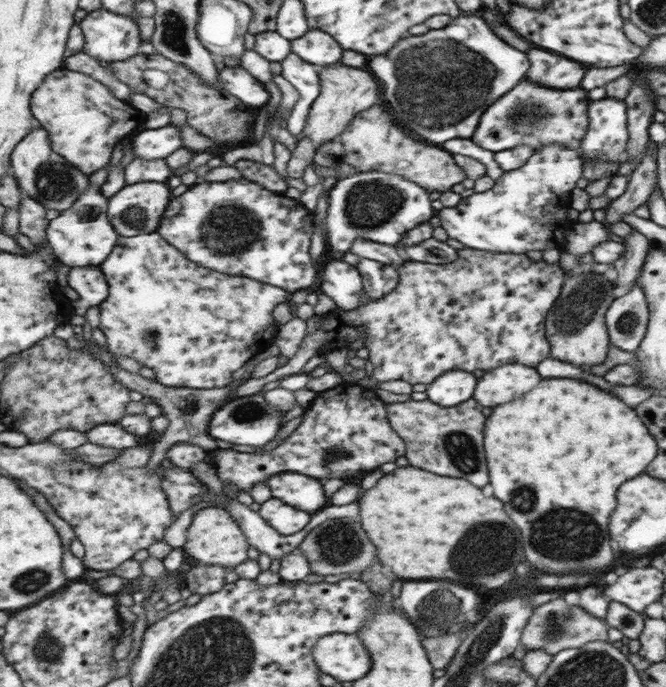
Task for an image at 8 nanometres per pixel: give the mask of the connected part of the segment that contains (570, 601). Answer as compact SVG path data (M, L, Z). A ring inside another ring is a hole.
M567 590L560 596L561 600L551 600L533 608L530 620L522 630L521 643L523 650L543 650L545 654L554 655L567 648L579 648L593 641L607 642L607 628L604 620L597 620L595 616L589 616L589 612L583 612L577 608L577 592Z

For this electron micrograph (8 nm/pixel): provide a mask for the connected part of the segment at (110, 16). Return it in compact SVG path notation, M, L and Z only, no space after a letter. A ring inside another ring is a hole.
M105 8L88 13L79 23L86 38L83 52L107 63L141 53L141 32L133 16L111 13Z

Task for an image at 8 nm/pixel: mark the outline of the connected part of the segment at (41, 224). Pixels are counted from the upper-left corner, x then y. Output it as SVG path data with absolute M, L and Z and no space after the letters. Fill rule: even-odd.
M25 196L19 210L19 231L27 236L33 244L48 242L47 208L32 197Z

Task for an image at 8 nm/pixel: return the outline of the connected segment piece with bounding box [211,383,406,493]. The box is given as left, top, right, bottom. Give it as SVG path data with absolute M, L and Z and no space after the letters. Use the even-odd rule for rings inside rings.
M341 383L327 391L315 394L313 401L305 408L299 425L290 432L281 444L273 450L265 452L244 453L231 449L218 449L211 454L211 465L215 468L221 483L231 483L239 489L250 493L250 489L259 482L266 482L267 478L277 473L296 472L311 476L311 478L361 478L363 474L371 472L379 464L393 462L395 458L404 456L405 442L393 428L389 428L388 412L385 404L375 396L372 389L352 383Z

